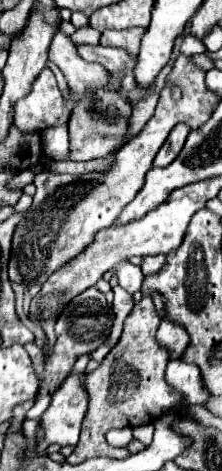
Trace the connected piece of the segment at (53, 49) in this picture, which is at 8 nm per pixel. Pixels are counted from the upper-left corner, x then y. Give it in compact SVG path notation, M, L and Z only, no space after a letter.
M60 28L56 30L52 42L50 42L50 60L64 72L68 80L68 88L76 94L82 94L84 98L76 104L70 120L68 120L68 134L70 134L70 154L68 160L72 162L88 162L94 158L108 156L122 140L128 128L130 118L130 104L120 96L120 92L106 90L108 84L108 70L100 64L92 64L82 60L76 54L76 48Z

